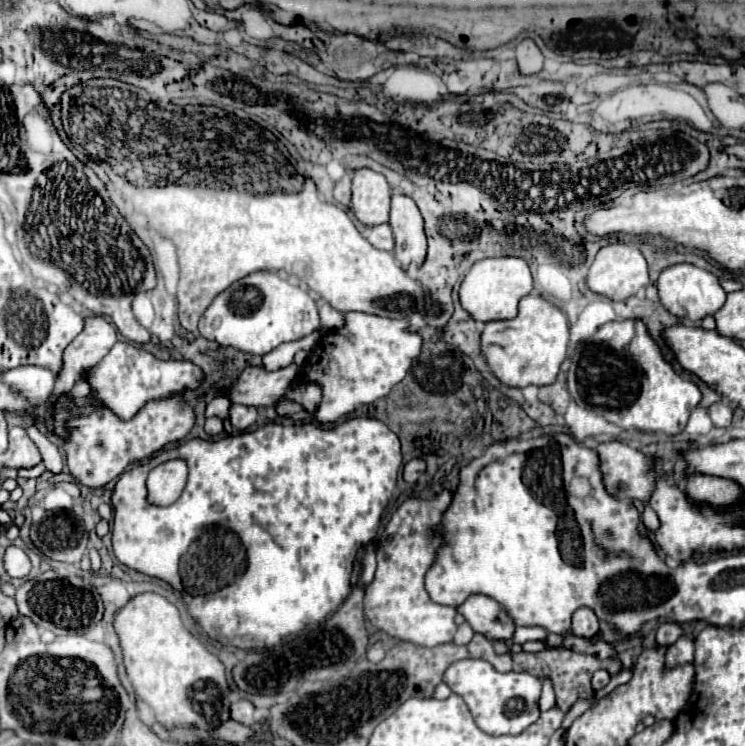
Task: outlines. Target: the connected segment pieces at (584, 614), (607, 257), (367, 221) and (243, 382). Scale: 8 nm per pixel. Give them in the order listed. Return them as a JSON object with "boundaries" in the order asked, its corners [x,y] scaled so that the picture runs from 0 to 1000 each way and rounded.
{"boundaries":[[[[777,814],[769,822],[769,840],[766,840],[769,851],[777,854],[793,854],[804,846],[804,830],[801,824],[791,816],[791,814]]],[[[817,326],[817,328],[807,331],[791,361],[791,371],[788,371],[788,382],[793,390],[812,395],[823,403],[836,403],[836,401],[852,395],[868,379],[871,379],[868,347],[858,336],[858,331],[842,328],[842,326]]],[[[479,227],[471,248],[471,283],[487,302],[509,302],[522,296],[525,251],[511,232]]],[[[391,487],[383,495],[374,497],[358,497],[356,492],[332,492],[321,513],[310,521],[313,540],[323,543],[340,543],[340,546],[364,546],[369,543],[383,521],[396,511],[401,500],[401,492]]]]}

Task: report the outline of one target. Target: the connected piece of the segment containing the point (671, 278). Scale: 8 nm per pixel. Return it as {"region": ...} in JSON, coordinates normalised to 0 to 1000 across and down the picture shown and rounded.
{"region":[[[909,353],[895,358],[882,374],[882,387],[887,406],[893,409],[893,414],[898,414],[898,420],[930,430],[944,428],[946,422],[960,422],[970,412],[976,398],[965,374],[957,366],[952,366],[949,361],[938,361],[928,353]]]}

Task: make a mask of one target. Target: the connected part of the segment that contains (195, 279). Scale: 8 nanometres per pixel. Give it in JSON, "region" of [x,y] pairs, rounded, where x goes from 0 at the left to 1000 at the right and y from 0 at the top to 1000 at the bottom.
{"region":[[[125,106],[114,114],[90,119],[82,130],[82,151],[87,178],[95,189],[106,189],[106,202],[114,202],[128,218],[133,218],[152,245],[181,248],[189,261],[187,283],[197,288],[200,304],[211,307],[238,328],[243,355],[243,374],[238,385],[240,430],[251,444],[264,444],[267,425],[297,390],[315,377],[356,361],[380,361],[404,374],[458,420],[487,417],[525,428],[544,428],[554,420],[573,422],[579,417],[595,417],[595,412],[546,369],[522,336],[503,334],[479,310],[471,291],[458,277],[428,269],[423,245],[399,232],[388,216],[385,197],[342,162],[321,160],[294,143],[248,141],[235,149],[221,149],[203,135],[197,122],[157,106]]]}

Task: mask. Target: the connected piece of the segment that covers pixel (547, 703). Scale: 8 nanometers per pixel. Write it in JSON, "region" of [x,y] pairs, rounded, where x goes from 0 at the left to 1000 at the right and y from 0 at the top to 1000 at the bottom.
{"region":[[[729,913],[729,929],[723,937],[723,950],[737,953],[740,948],[745,948],[745,929],[742,929],[742,921],[737,918],[737,913]]]}

